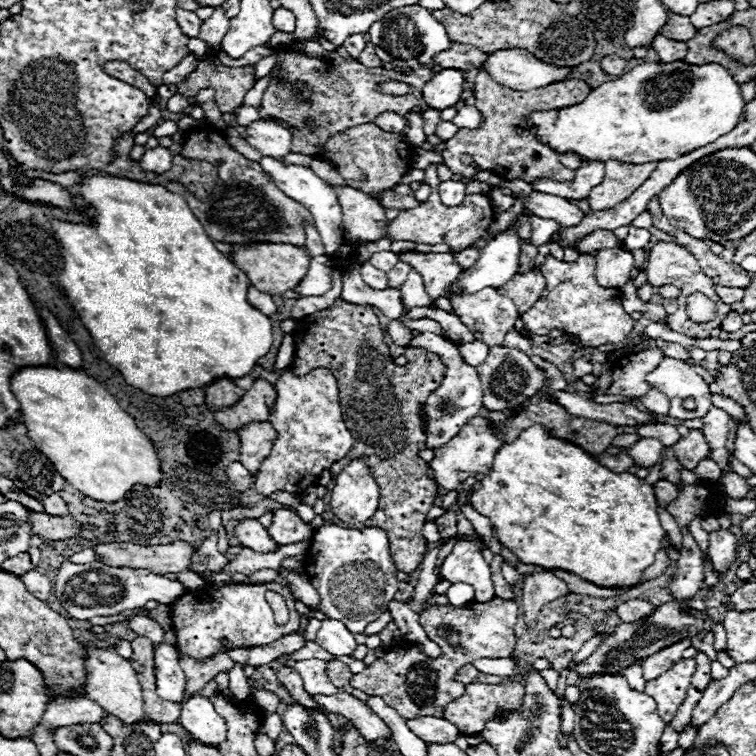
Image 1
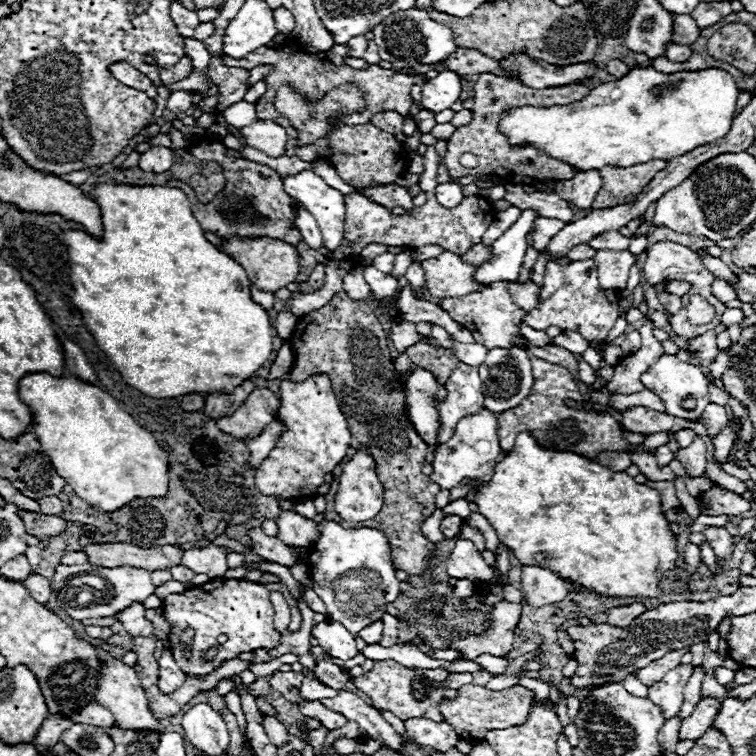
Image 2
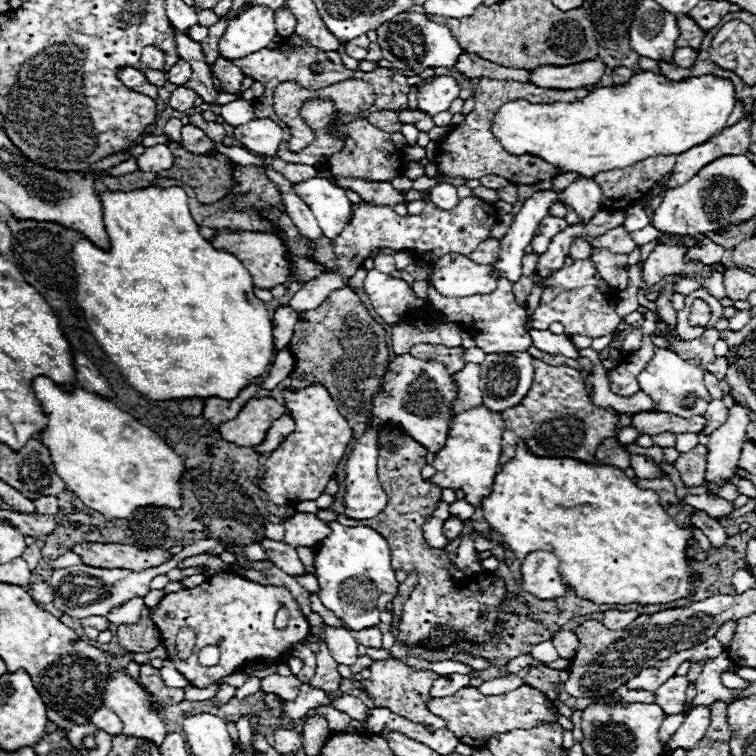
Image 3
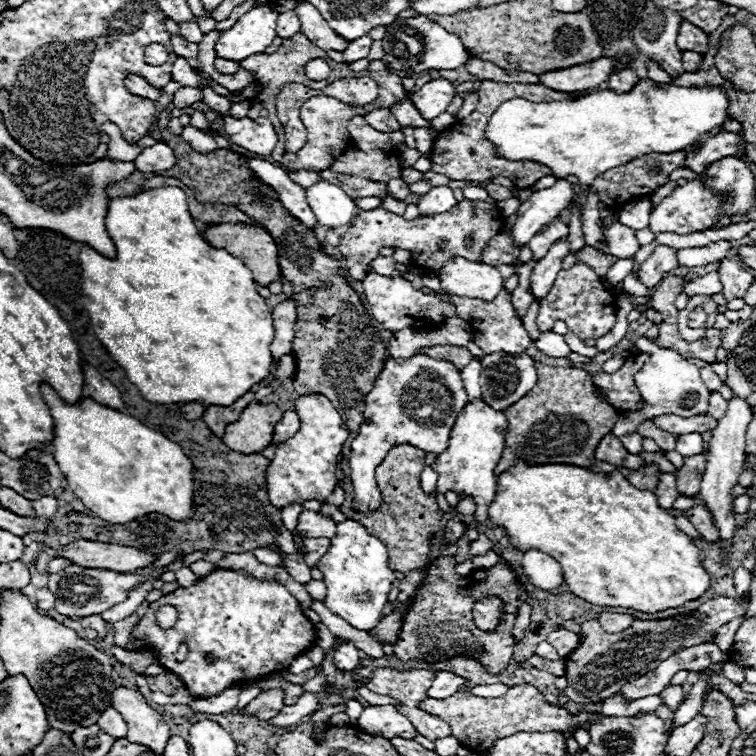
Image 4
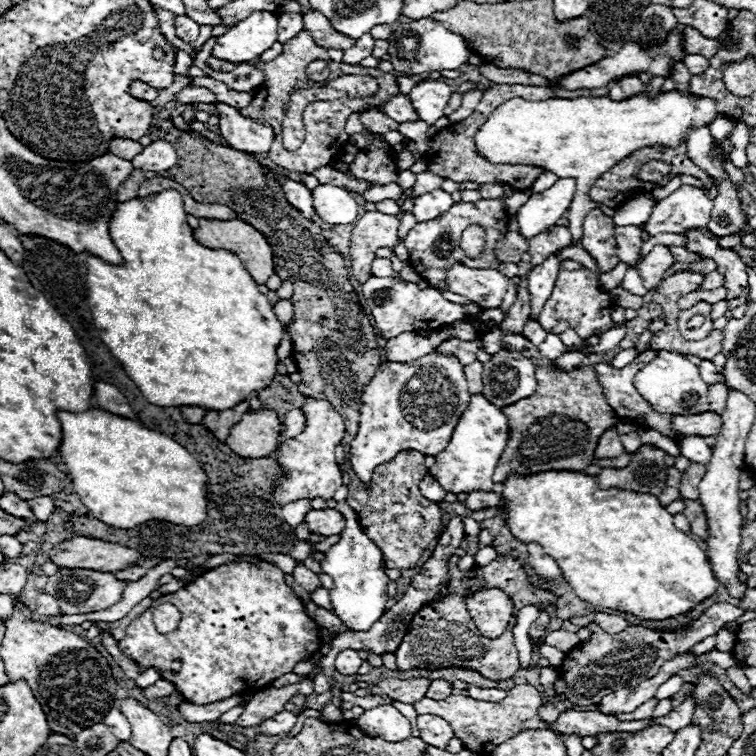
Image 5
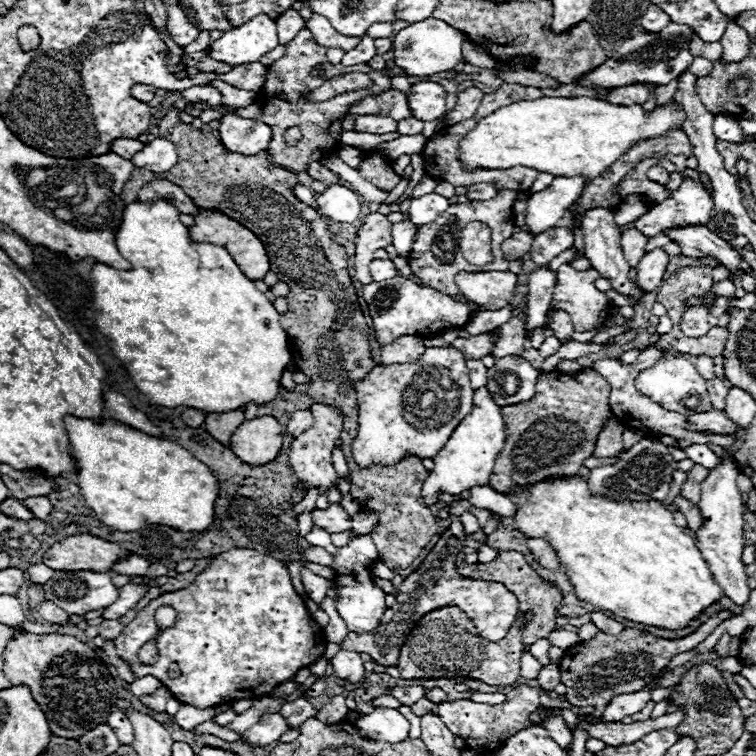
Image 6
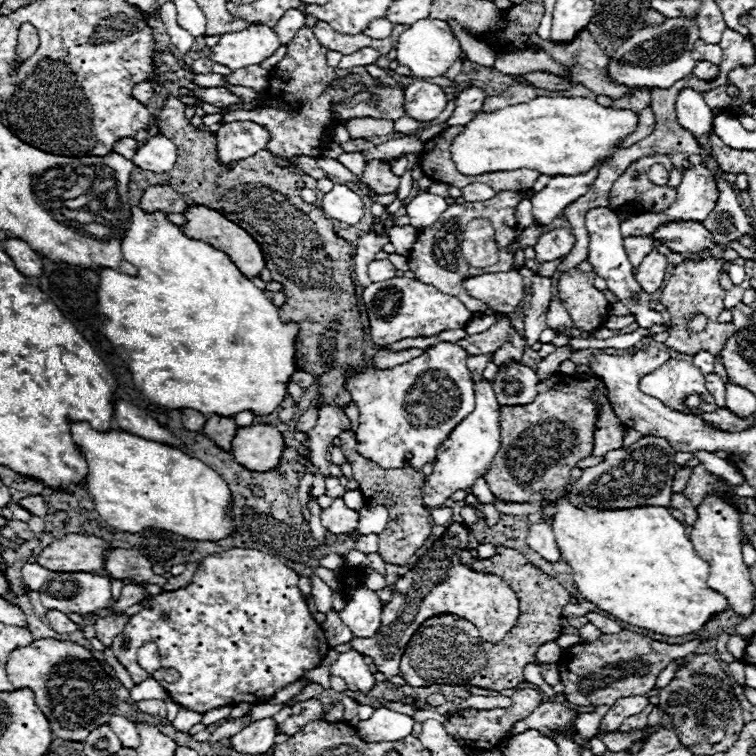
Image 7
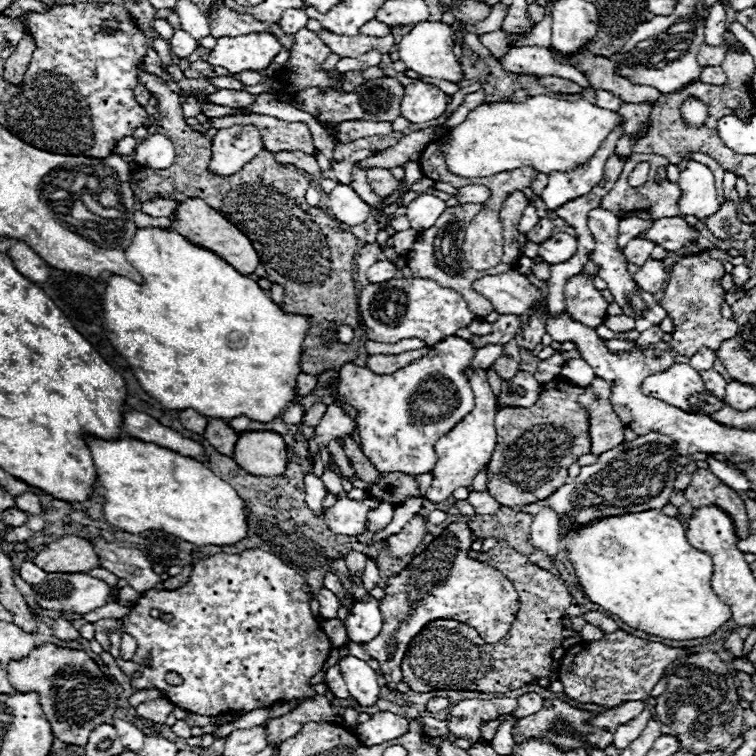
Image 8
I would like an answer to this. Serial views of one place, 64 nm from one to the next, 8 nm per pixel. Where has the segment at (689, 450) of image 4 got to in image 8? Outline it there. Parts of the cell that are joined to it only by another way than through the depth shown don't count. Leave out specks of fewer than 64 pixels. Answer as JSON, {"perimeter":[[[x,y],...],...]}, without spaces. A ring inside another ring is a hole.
{"perimeter":[[[708,458],[708,468],[710,468],[712,472],[716,472],[716,474],[720,476],[720,480],[724,480],[724,482],[726,482],[730,488],[734,488],[736,492],[744,494],[744,492],[752,490],[752,488],[750,488],[750,480],[748,480],[736,466],[732,466],[730,462],[718,462],[718,460],[714,460],[714,458]]]}

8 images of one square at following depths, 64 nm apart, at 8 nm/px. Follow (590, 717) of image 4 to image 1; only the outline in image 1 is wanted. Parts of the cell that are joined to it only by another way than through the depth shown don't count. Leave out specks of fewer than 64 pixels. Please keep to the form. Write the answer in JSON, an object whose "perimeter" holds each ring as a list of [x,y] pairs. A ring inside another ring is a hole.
{"perimeter":[[[506,680],[502,684],[468,684],[460,698],[456,698],[444,706],[444,718],[450,720],[452,724],[456,724],[456,728],[464,736],[482,734],[482,730],[486,728],[486,722],[496,720],[500,710],[518,712],[522,708],[522,704],[524,704],[524,686],[514,680]]]}

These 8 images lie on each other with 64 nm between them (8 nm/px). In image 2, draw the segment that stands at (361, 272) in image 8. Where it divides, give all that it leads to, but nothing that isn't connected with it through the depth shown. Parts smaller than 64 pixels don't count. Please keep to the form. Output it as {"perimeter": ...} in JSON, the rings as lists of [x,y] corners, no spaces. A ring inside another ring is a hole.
{"perimeter":[[[429,145],[424,154],[424,172],[420,176],[419,186],[426,193],[427,200],[424,206],[416,208],[416,210],[408,210],[404,216],[396,216],[392,214],[388,208],[370,202],[366,196],[362,196],[360,192],[356,192],[354,196],[346,196],[346,226],[344,226],[344,238],[340,242],[340,246],[336,248],[336,252],[332,252],[332,260],[326,268],[326,278],[324,278],[324,286],[316,292],[296,292],[292,296],[292,304],[290,310],[296,316],[308,314],[312,310],[322,308],[324,304],[328,304],[328,300],[332,300],[334,294],[338,294],[338,290],[342,290],[344,278],[346,274],[350,274],[356,264],[358,264],[358,256],[360,252],[368,246],[368,244],[384,244],[384,246],[410,246],[410,248],[422,248],[428,244],[438,244],[444,250],[456,252],[456,254],[464,254],[468,252],[474,244],[482,242],[484,232],[488,230],[488,226],[494,222],[496,210],[494,206],[482,198],[482,196],[466,196],[456,208],[448,210],[444,206],[440,206],[436,202],[434,196],[435,188],[438,185],[436,177],[438,175],[439,157],[433,145]]]}

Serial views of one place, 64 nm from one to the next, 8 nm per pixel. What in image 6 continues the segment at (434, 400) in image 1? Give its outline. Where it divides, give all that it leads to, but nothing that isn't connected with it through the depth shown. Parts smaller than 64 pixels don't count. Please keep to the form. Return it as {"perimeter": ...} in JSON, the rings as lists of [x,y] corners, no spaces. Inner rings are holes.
{"perimeter":[[[468,360],[466,366],[468,366],[469,378],[474,390],[487,383],[487,368],[482,364],[482,360]]]}

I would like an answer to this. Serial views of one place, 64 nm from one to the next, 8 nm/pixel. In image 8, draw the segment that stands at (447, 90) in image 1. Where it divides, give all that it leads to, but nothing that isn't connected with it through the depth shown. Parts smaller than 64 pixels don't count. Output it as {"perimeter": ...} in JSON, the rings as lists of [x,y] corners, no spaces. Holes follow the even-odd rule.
{"perimeter":[[[416,80],[414,84],[404,86],[400,112],[408,122],[420,124],[440,118],[446,112],[446,104],[448,96],[440,88]]]}

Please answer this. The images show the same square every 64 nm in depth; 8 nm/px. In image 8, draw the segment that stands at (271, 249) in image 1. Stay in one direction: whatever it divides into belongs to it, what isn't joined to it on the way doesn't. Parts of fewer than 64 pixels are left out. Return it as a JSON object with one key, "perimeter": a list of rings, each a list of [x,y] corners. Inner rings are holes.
{"perimeter":[[[186,198],[184,202],[178,202],[178,208],[172,214],[172,218],[174,218],[174,222],[168,226],[168,230],[176,230],[188,242],[222,256],[222,260],[228,262],[232,268],[236,268],[240,274],[252,274],[254,268],[260,264],[256,250],[246,240],[246,236],[242,232],[238,232],[236,226],[232,226],[222,214],[218,214],[214,208],[210,208],[202,198]]]}

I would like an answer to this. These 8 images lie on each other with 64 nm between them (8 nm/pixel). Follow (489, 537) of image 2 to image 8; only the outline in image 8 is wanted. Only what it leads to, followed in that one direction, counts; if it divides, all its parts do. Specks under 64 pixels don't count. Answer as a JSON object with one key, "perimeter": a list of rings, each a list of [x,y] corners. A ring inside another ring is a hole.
{"perimeter":[[[470,366],[464,370],[464,376],[468,378],[472,390],[474,390],[474,410],[466,414],[448,434],[436,440],[434,450],[436,450],[436,468],[434,468],[434,482],[432,488],[428,490],[426,498],[430,502],[444,502],[446,498],[452,496],[452,492],[460,486],[470,486],[478,470],[488,464],[494,446],[496,446],[496,428],[494,428],[494,394],[490,390],[486,370],[472,370]]]}

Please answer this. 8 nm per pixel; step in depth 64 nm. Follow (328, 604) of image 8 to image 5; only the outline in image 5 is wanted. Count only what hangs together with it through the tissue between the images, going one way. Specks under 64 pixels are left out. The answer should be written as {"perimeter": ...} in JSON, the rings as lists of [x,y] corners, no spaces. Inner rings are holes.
{"perimeter":[[[298,564],[294,570],[294,580],[306,590],[306,592],[314,592],[316,588],[322,586],[318,574],[314,574],[312,570],[308,570],[304,564]]]}

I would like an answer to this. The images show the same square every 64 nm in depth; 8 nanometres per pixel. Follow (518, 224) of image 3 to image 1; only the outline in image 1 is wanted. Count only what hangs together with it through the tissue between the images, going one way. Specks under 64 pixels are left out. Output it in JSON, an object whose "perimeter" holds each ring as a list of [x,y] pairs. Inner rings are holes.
{"perimeter":[[[508,230],[480,248],[478,262],[460,274],[456,284],[462,286],[466,294],[478,292],[486,286],[500,288],[518,274],[520,252],[520,236],[514,230]]]}

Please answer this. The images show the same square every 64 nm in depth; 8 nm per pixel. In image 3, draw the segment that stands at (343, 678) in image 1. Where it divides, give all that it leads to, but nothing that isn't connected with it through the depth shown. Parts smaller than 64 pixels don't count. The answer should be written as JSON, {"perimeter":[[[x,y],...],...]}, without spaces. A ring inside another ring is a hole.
{"perimeter":[[[319,641],[320,652],[316,654],[318,658],[318,666],[316,666],[316,674],[310,680],[310,686],[316,690],[324,690],[324,692],[336,692],[340,686],[342,676],[336,670],[336,664],[332,660],[330,650],[325,641]]]}

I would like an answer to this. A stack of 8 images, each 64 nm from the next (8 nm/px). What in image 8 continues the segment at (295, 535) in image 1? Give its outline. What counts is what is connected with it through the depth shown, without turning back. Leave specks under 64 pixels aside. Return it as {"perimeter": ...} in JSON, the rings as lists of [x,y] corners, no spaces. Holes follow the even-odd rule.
{"perimeter":[[[338,498],[338,502],[332,508],[326,508],[324,520],[328,528],[336,534],[346,536],[362,536],[368,532],[368,512],[378,508],[380,500],[364,498],[364,500],[350,500],[350,498]]]}

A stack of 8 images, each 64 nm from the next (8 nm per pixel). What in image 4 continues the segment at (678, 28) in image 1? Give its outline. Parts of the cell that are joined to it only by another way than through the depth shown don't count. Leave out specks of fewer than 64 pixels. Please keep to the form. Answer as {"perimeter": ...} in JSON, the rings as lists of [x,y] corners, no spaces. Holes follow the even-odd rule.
{"perimeter":[[[680,24],[678,30],[678,50],[692,50],[698,54],[706,54],[708,52],[708,42],[710,38],[704,36],[704,32],[700,32],[700,28],[692,28],[692,24]]]}

